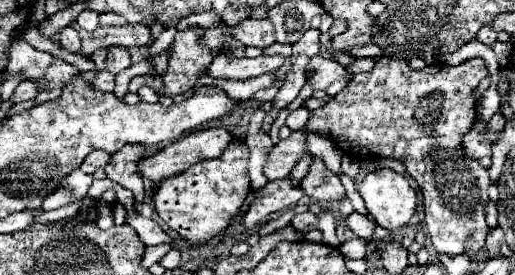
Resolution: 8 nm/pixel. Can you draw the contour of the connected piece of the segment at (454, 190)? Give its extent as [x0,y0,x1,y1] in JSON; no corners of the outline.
[308,58,488,258]

